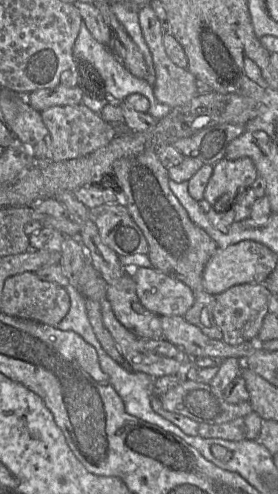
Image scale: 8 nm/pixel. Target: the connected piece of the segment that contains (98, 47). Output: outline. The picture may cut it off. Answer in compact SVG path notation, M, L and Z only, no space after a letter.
M82 25L77 41L75 42L74 57L76 62L78 60L89 61L99 70L105 81L107 93L110 95L110 99L112 99L109 101L111 104L119 105L129 95L139 93L149 100L150 108L148 113L154 118L160 120L171 111L172 108L170 106L160 103L156 99L154 86L151 86L145 79L134 76L109 47L101 44L94 38L86 25Z

